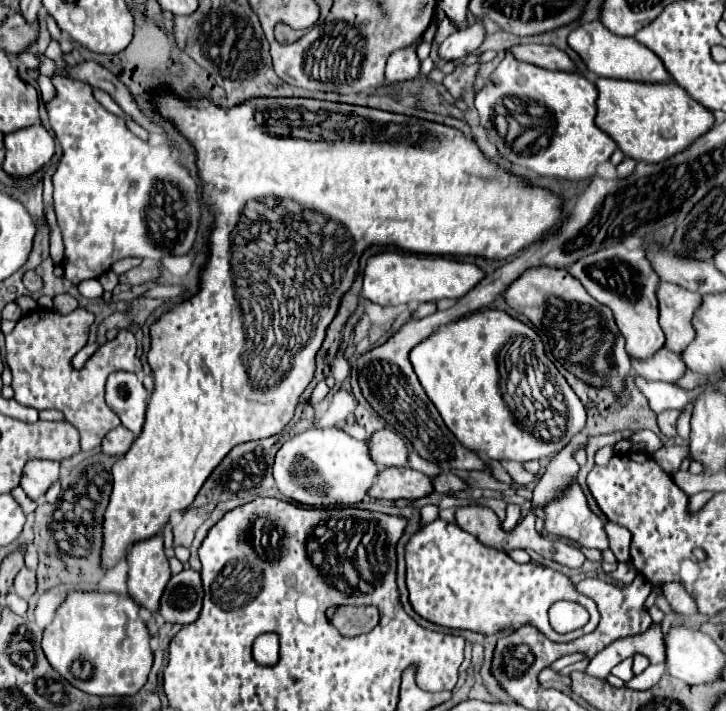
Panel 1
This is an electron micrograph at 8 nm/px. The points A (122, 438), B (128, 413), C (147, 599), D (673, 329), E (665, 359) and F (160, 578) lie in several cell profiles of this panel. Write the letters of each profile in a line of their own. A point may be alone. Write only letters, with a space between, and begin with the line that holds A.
A
B
C F
D
E

